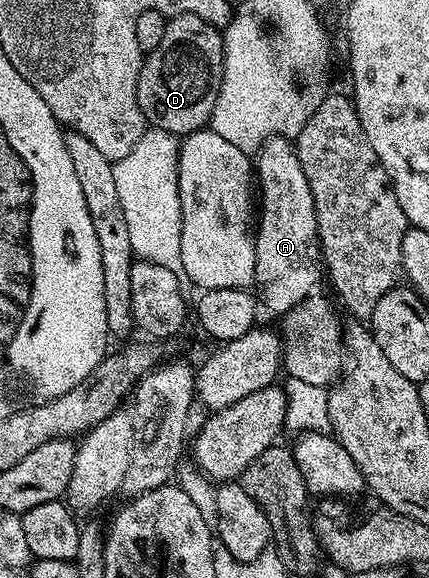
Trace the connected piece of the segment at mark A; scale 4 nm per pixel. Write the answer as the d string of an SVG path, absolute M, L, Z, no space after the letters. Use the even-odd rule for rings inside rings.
M272 136L266 141L255 157L254 172L258 177L254 288L263 307L265 304L270 311L283 314L313 295L315 288L312 287L322 276L320 226L316 221L314 194L296 153L296 145L287 136Z

